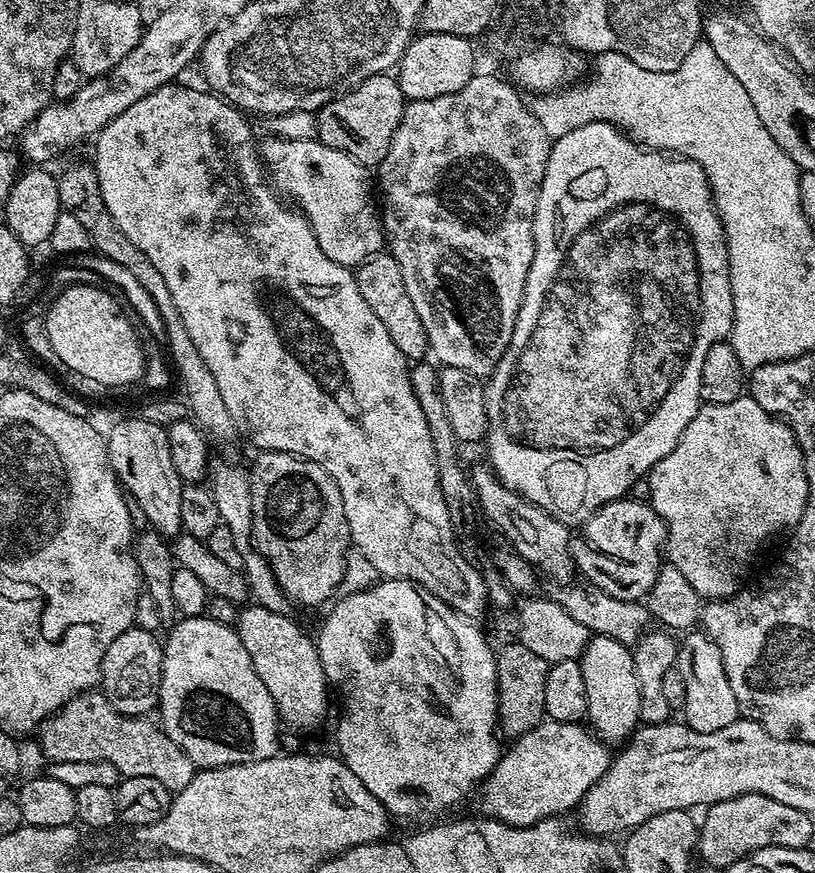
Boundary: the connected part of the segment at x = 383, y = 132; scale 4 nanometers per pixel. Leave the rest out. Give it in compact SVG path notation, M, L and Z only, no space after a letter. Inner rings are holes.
M395 75L371 76L355 88L333 95L327 104L320 107L320 111L314 116L315 135L326 146L346 154L364 169L379 169L382 158L386 158L386 150L390 150L390 142L402 122L405 103L400 81Z

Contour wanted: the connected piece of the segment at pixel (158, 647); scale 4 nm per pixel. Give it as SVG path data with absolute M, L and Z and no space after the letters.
M135 626L127 628L114 642L102 658L100 683L104 696L114 706L116 712L123 716L147 717L148 712L160 702L160 683L162 682L162 662L164 649L157 633L147 632Z

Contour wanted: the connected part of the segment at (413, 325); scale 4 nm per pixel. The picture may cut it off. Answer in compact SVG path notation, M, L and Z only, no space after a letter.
M381 250L369 260L355 269L358 291L366 298L366 306L374 310L374 315L390 334L394 346L402 350L405 360L420 362L429 355L428 335L422 326L422 318L418 318L418 310L414 310L414 302L410 302L410 294L406 294L406 282L402 279L402 266L398 266L391 252Z

